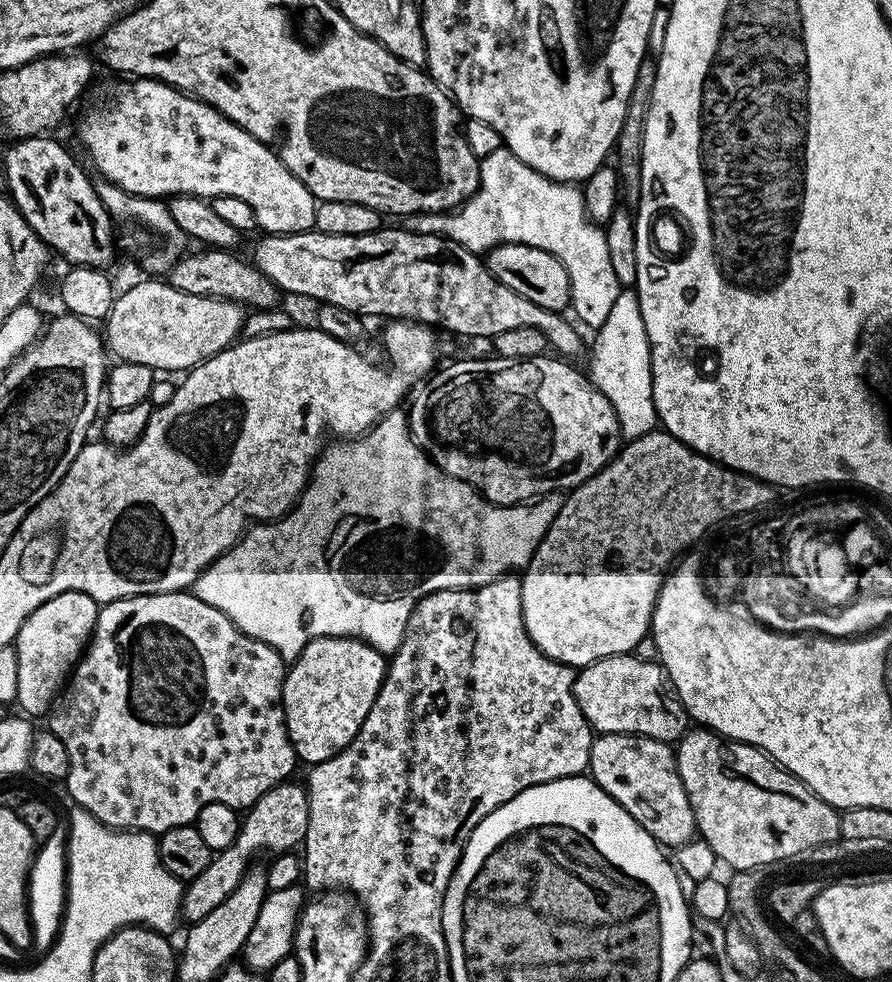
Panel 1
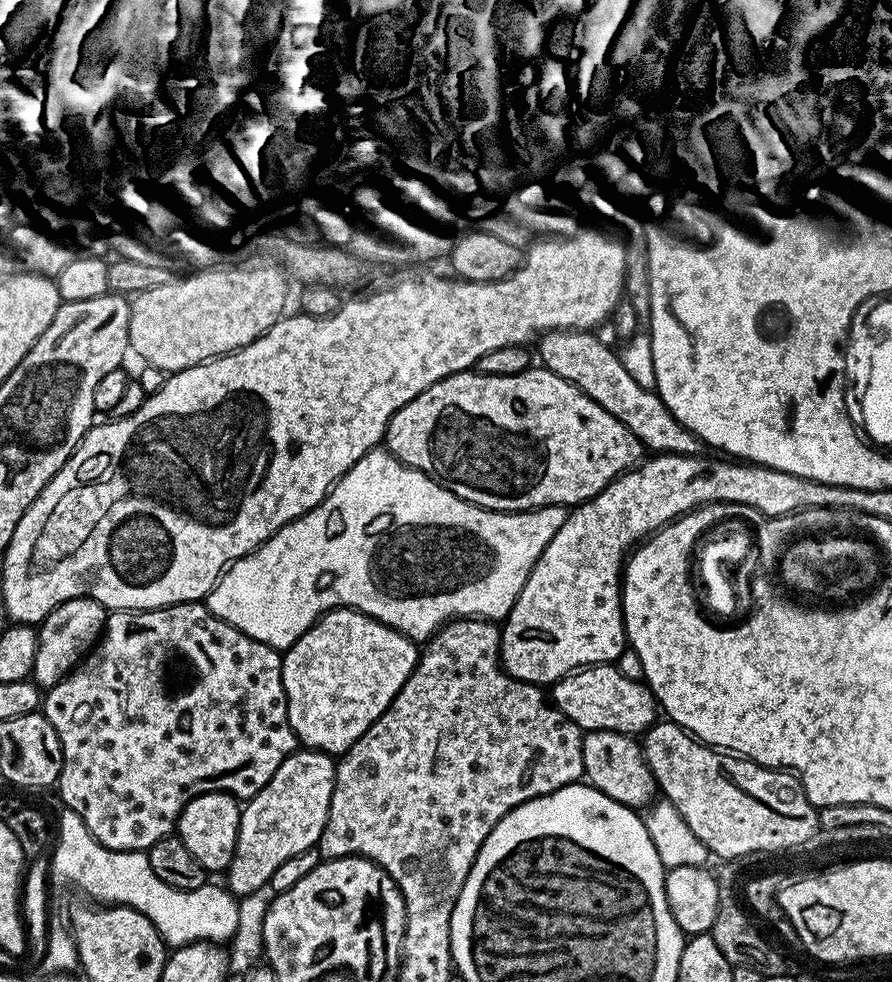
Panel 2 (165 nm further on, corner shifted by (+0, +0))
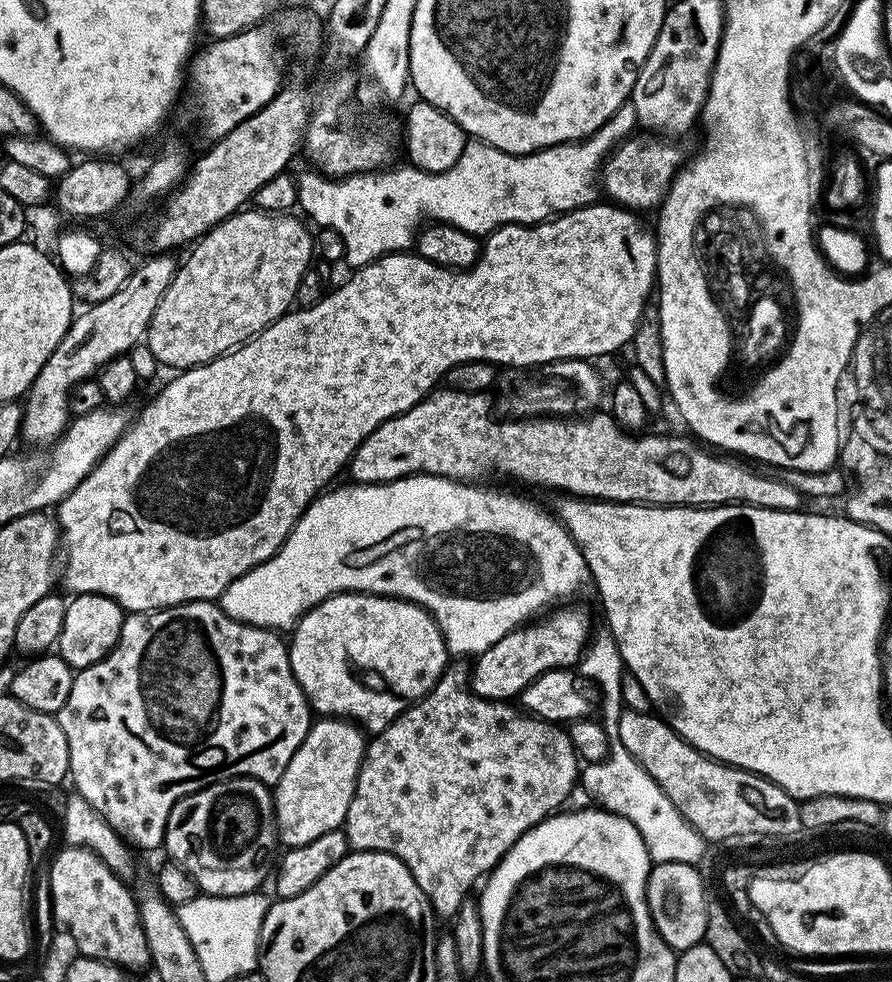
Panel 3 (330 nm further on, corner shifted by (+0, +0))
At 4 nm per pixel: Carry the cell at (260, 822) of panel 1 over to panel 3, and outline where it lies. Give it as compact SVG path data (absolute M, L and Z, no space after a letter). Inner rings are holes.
M320 718L308 729L302 746L298 746L282 778L274 785L272 807L276 810L276 835L285 849L306 846L306 842L314 842L314 838L322 838L322 834L337 831L343 825L346 814L350 810L350 802L354 798L360 764L364 761L366 736L359 730L361 731L348 718Z

